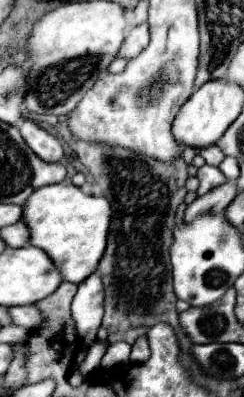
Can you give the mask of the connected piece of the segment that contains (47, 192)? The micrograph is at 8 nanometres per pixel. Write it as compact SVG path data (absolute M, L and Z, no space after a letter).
M56 183L38 189L24 205L24 223L32 229L30 245L44 249L60 269L64 281L82 283L90 277L106 249L112 207L106 197L94 197L82 193L80 187L72 183Z

